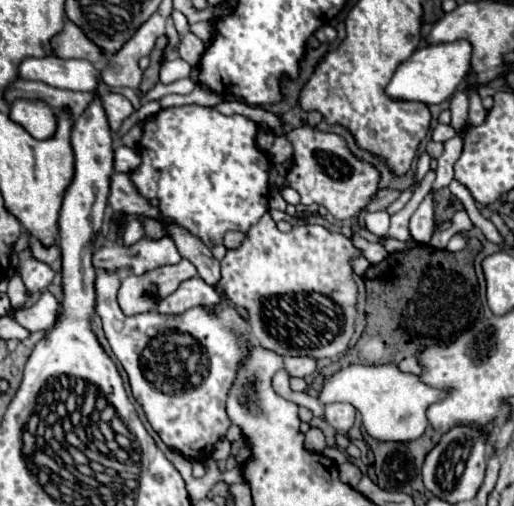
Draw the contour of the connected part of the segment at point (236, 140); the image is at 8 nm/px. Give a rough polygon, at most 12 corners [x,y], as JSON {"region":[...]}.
{"region":[[205,105],[143,121],[131,179],[213,247],[269,211],[259,125]]}

